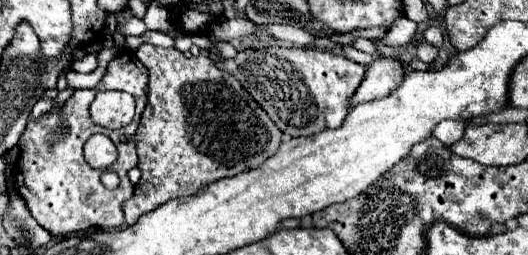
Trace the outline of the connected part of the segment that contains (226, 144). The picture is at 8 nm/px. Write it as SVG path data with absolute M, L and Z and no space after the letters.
M144 43L136 49L136 57L148 69L148 103L134 135L138 169L142 171L142 179L138 181L132 199L124 203L124 215L128 225L134 225L142 213L154 211L170 199L194 195L200 187L206 187L218 179L234 177L248 169L256 169L278 151L282 143L282 131L270 121L266 111L242 89L242 85L232 75L220 71L218 77L218 67L208 59L208 53L200 53L198 57L184 57L174 47L162 49Z

